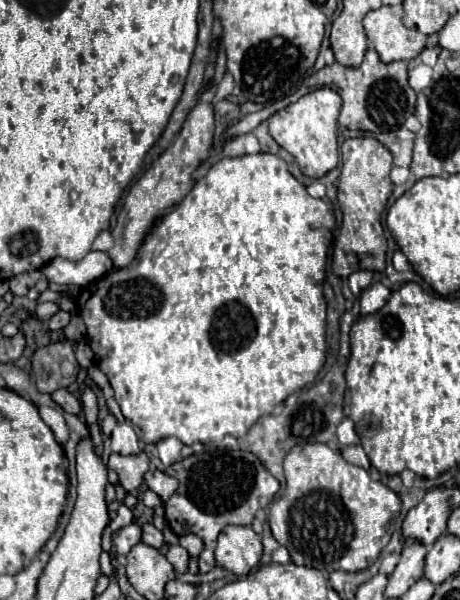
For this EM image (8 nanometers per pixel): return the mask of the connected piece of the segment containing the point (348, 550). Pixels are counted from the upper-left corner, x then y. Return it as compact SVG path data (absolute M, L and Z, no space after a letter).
M326 444L294 446L284 458L286 490L270 506L270 528L274 538L288 548L290 558L298 566L316 568L320 572L360 572L376 562L380 550L390 542L394 532L392 520L400 514L400 498L382 482L374 482L360 466L348 464L340 452Z

